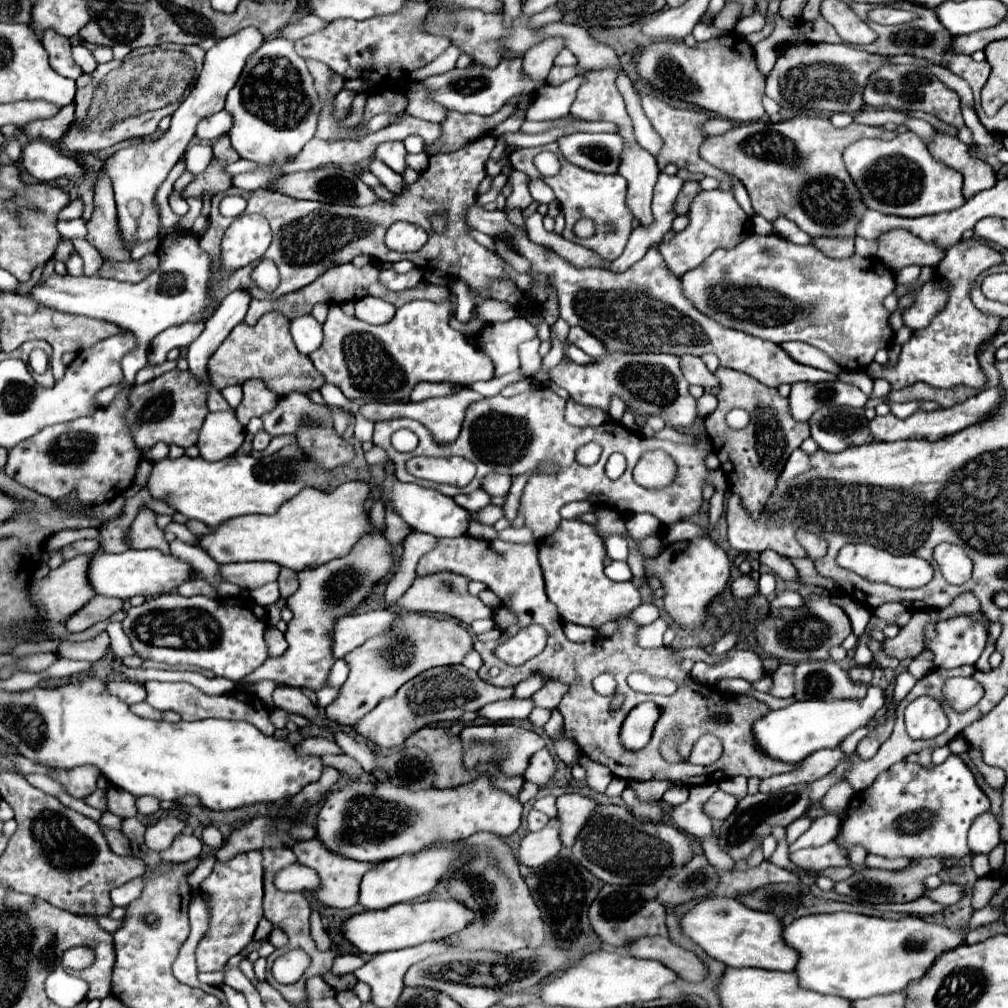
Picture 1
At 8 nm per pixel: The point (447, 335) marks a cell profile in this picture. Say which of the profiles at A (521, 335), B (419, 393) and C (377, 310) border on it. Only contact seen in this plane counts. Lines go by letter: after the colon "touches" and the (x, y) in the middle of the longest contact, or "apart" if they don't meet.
A: touches (486, 357)
B: touches (434, 382)
C: touches (376, 324)

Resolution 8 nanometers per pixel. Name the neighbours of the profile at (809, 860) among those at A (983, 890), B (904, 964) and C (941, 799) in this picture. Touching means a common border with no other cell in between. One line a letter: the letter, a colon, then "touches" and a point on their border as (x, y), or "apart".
A: apart
B: apart
C: touches (839, 848)

